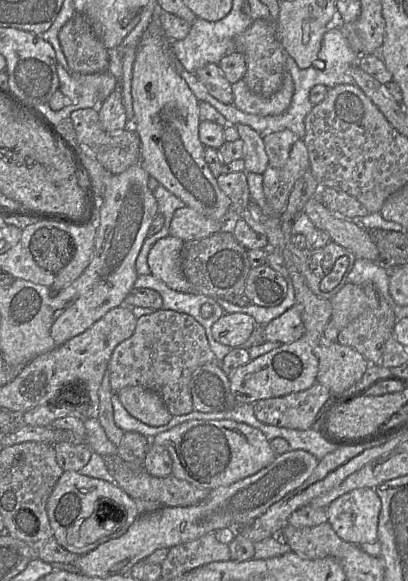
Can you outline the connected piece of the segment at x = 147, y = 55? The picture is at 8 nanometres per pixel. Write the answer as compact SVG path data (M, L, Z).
M155 16L137 47L132 68L131 85L134 118L133 125L126 129L134 129L139 135L141 142L140 165L149 176L155 178L160 185L183 201L187 207L205 217L225 221L226 226L228 226L232 222L232 217L229 216L231 201L220 189L217 178L208 167L204 159L205 146L199 139L200 102L190 90L186 81L180 77L173 67L164 39L166 38L161 25L158 23L158 16Z

